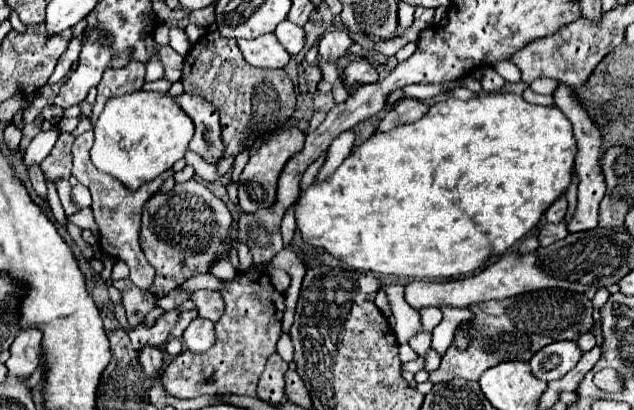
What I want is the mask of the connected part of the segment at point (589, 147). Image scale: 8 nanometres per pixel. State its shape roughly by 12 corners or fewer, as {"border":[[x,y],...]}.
{"border":[[558,83],[556,107],[570,119],[578,143],[578,207],[570,233],[598,225],[604,197],[600,133]]}

